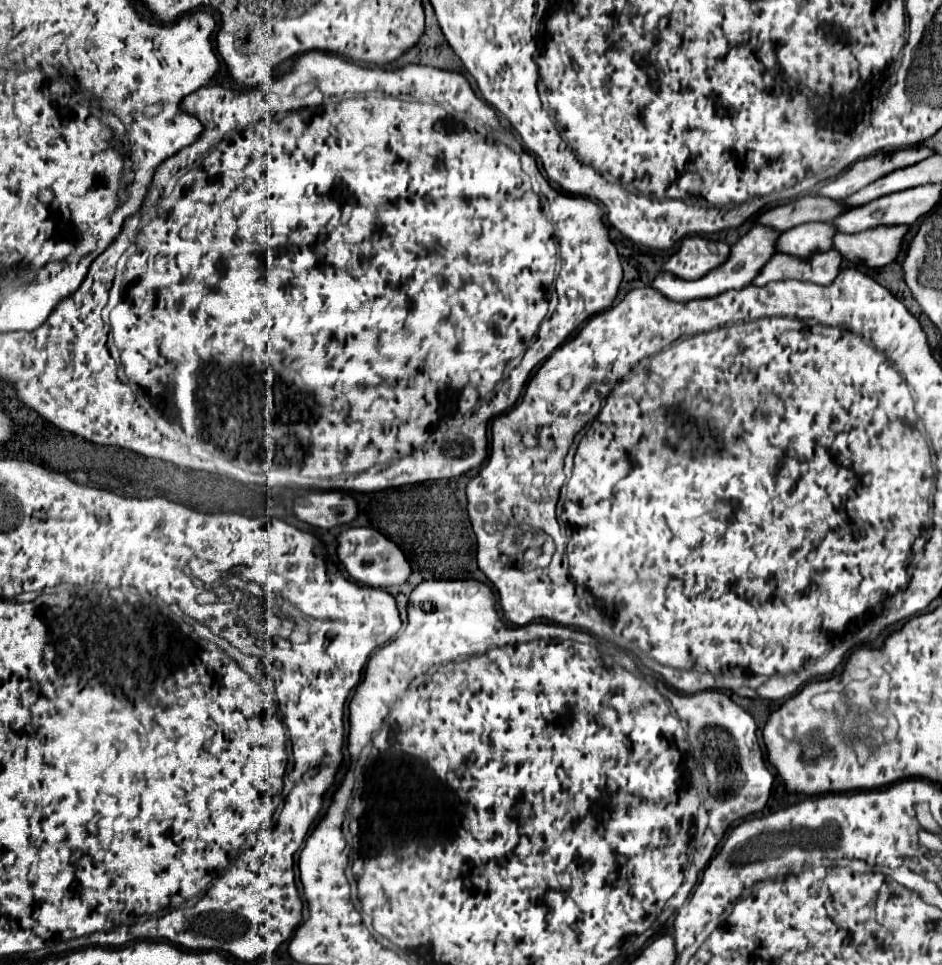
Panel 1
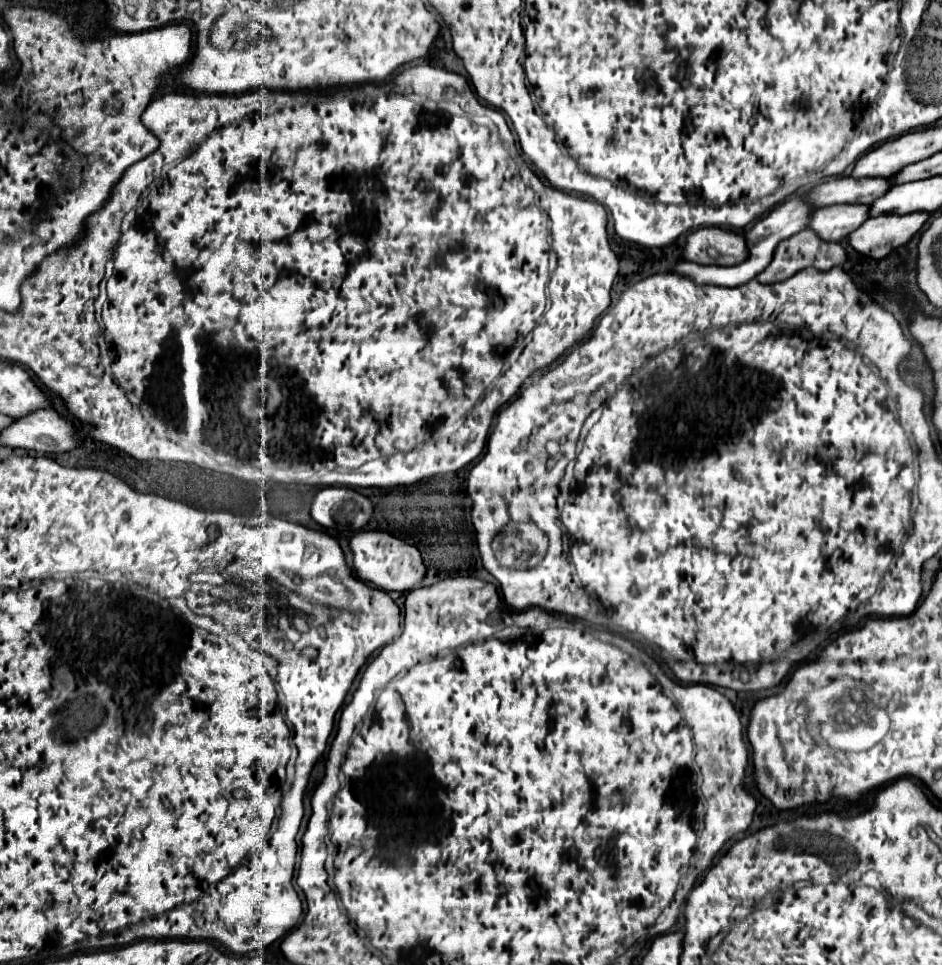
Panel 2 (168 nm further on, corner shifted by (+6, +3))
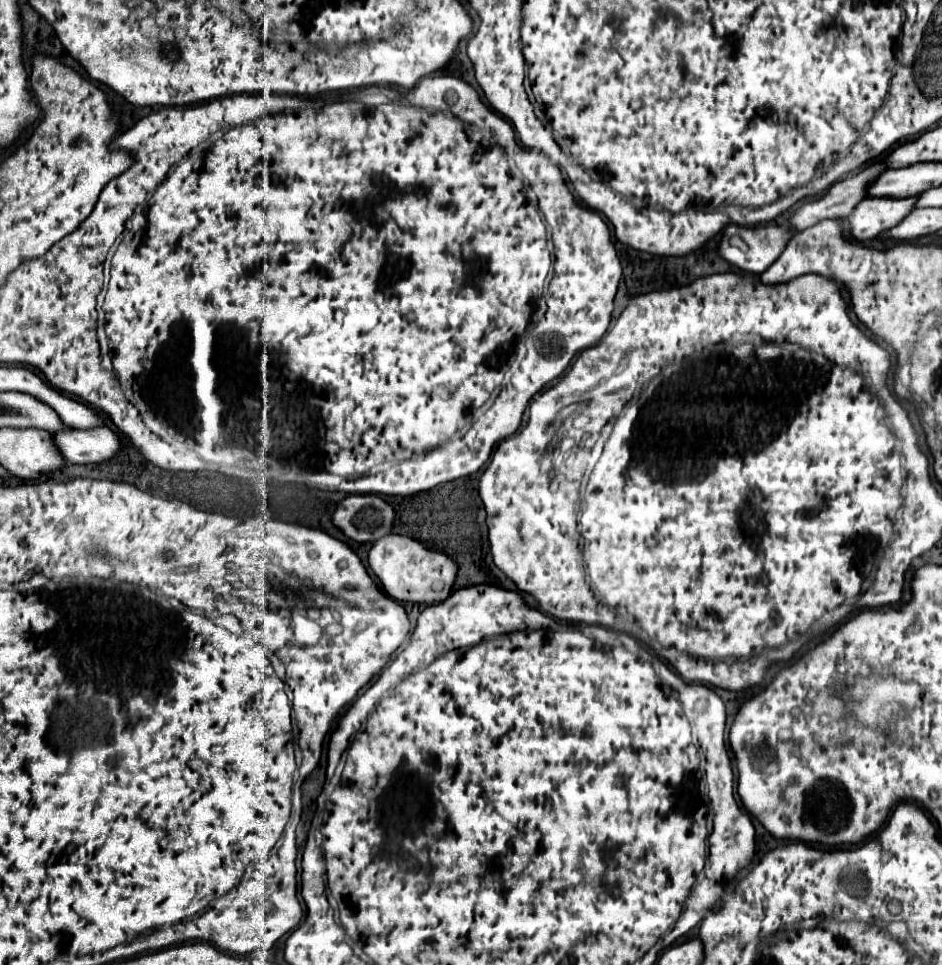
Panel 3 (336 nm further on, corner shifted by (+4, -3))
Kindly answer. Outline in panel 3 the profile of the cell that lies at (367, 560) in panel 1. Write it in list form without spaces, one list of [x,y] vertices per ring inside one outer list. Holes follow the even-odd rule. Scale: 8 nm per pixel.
[[[399,534],[383,536],[373,544],[373,548],[369,550],[369,566],[379,578],[383,590],[391,598],[399,602],[427,602],[427,604],[445,600],[459,572],[459,564],[451,560],[447,554],[429,550],[421,542]]]

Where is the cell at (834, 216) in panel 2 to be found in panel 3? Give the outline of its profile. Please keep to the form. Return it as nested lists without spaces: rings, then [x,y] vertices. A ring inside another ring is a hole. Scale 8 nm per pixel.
[[[911,196],[911,200],[891,200],[891,198],[863,200],[849,216],[851,236],[861,242],[877,238],[881,232],[903,222],[903,218],[915,210],[917,198],[919,196]]]

